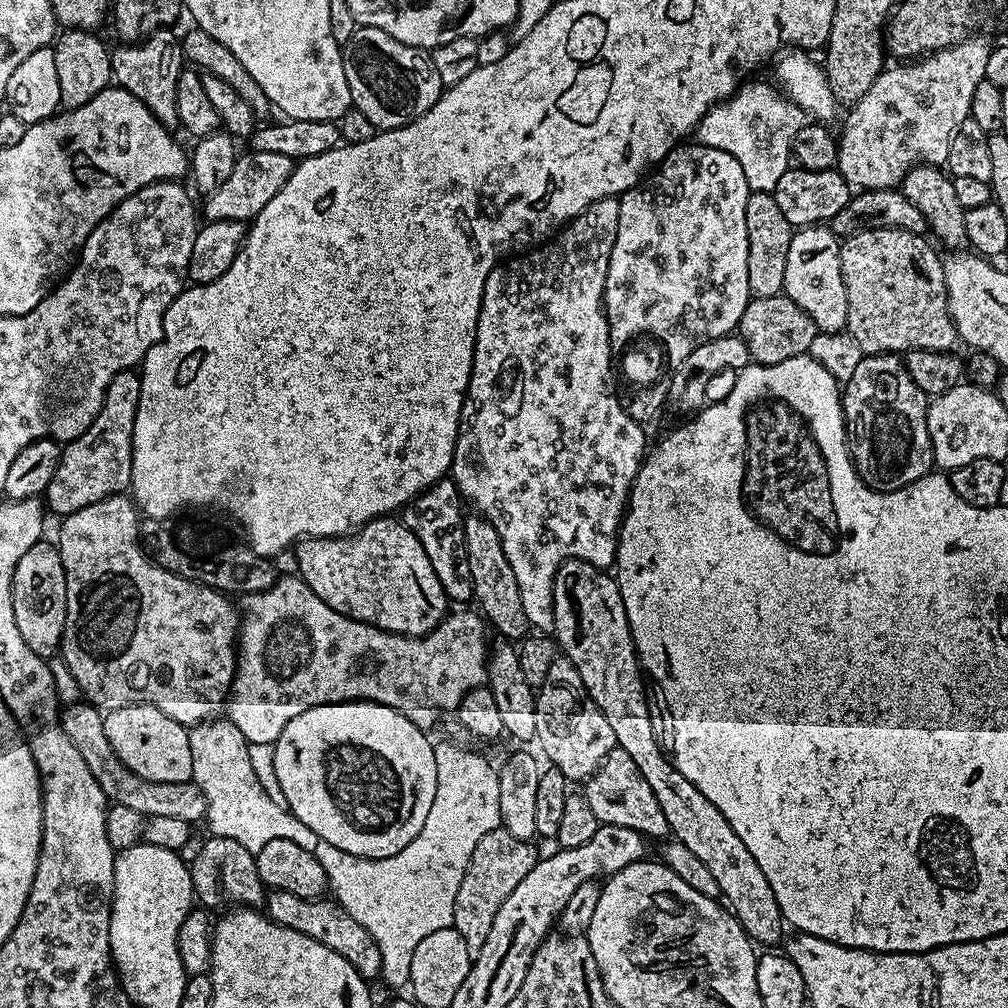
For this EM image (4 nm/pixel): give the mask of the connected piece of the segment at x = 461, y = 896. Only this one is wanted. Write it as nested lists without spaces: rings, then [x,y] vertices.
[[[503,826],[490,830],[490,834],[485,834],[482,842],[474,846],[462,886],[458,886],[458,898],[454,898],[452,919],[452,927],[461,934],[471,957],[474,958],[482,950],[490,934],[490,926],[494,926],[494,918],[498,910],[502,910],[502,902],[506,902],[514,886],[518,886],[518,882],[522,882],[522,878],[534,870],[538,853],[532,846],[529,841],[514,838],[514,834],[507,832]]]

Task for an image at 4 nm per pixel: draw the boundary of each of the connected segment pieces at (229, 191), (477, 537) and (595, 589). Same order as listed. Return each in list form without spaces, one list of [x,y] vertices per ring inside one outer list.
[[[245,151],[241,153],[234,164],[233,172],[218,186],[218,190],[207,193],[203,197],[202,216],[205,221],[238,220],[248,222],[256,218],[262,206],[270,202],[278,194],[278,190],[286,184],[286,179],[295,168],[295,161],[288,155],[267,153],[265,151]]]
[[[468,514],[464,518],[464,545],[466,562],[470,562],[472,594],[474,604],[477,604],[475,607],[482,613],[491,631],[493,628],[500,632],[496,634],[509,642],[523,640],[529,635],[530,625],[526,610],[522,607],[522,590],[518,590],[518,578],[514,578],[514,570],[510,562],[506,562],[506,554],[502,550],[502,538],[498,538],[498,532],[494,530],[494,526],[490,526],[485,516]]]
[[[585,560],[566,561],[556,572],[552,587],[552,626],[559,651],[576,667],[590,698],[594,698],[598,710],[606,714],[606,722],[610,722],[610,730],[614,730],[616,747],[630,754],[638,770],[642,770],[642,778],[650,782],[650,790],[654,790],[654,798],[658,798],[662,814],[666,814],[669,833],[675,840],[682,842],[682,846],[687,846],[701,862],[706,862],[710,874],[714,874],[714,879],[718,882],[723,903],[744,927],[749,939],[757,945],[764,944],[760,946],[779,945],[786,936],[786,921],[774,898],[774,890],[770,890],[770,882],[766,882],[762,866],[758,866],[754,854],[746,850],[746,842],[738,838],[738,834],[734,834],[734,826],[726,822],[718,806],[714,806],[714,802],[710,802],[710,798],[706,798],[706,794],[702,794],[702,790],[698,790],[698,786],[694,786],[690,778],[684,777],[672,765],[669,753],[662,747],[662,740],[654,723],[654,708],[650,703],[646,677],[640,666],[640,657],[636,654],[630,622],[626,618],[626,606],[622,606],[622,594],[615,579],[605,569],[587,564]]]

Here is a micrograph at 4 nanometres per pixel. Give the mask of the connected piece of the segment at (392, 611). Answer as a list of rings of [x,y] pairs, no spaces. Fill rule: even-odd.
[[[396,518],[371,520],[353,535],[356,540],[348,540],[348,596],[320,592],[318,598],[343,616],[387,632],[425,636],[436,629],[449,615],[450,601],[416,535]]]

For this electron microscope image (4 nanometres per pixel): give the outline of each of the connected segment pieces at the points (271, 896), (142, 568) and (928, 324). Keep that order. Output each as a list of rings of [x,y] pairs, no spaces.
[[[269,891],[266,896],[266,915],[275,924],[286,926],[290,930],[298,930],[298,934],[306,934],[306,938],[314,938],[314,942],[322,942],[322,946],[330,946],[334,954],[342,954],[354,970],[365,980],[372,982],[380,976],[382,970],[382,950],[378,950],[378,942],[374,942],[374,934],[357,922],[341,904],[332,898],[319,900],[303,900],[298,894]]]
[[[128,494],[107,496],[102,502],[82,506],[82,510],[65,516],[59,521],[58,547],[66,574],[66,622],[64,636],[60,640],[59,655],[63,656],[70,674],[74,674],[74,682],[78,682],[81,697],[101,710],[124,708],[128,704],[149,704],[162,710],[162,714],[174,718],[174,722],[185,726],[195,726],[215,720],[225,711],[232,677],[236,674],[237,609],[228,601],[231,599],[225,593],[216,592],[212,588],[197,584],[194,580],[182,578],[178,574],[170,574],[170,570],[166,570],[155,560],[148,559],[148,553],[140,547],[140,522],[138,509],[131,495]]]
[[[861,227],[859,232],[855,232],[853,236],[847,237],[840,245],[840,265],[842,266],[842,278],[844,279],[844,285],[846,286],[846,302],[848,303],[848,327],[847,332],[854,338],[858,338],[858,346],[862,346],[862,350],[866,354],[903,354],[911,350],[912,348],[921,348],[922,350],[934,350],[935,352],[946,352],[955,349],[958,344],[958,337],[956,335],[956,327],[952,321],[952,315],[948,309],[948,295],[946,294],[946,278],[944,277],[944,262],[941,253],[936,253],[930,245],[927,244],[927,239],[924,236],[918,234],[910,234],[906,230],[894,230],[893,228],[865,228]]]

